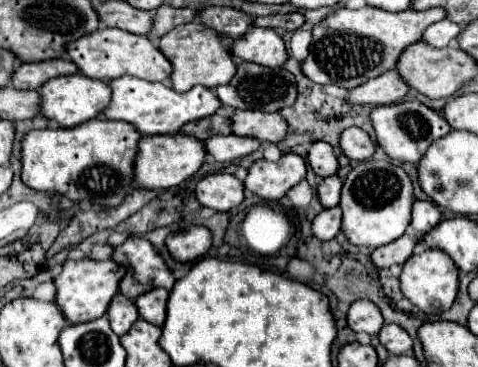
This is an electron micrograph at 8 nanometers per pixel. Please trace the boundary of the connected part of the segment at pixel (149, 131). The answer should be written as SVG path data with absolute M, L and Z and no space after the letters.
M118 77L110 81L112 87L112 101L104 109L106 119L118 119L132 123L144 135L164 135L164 133L178 133L182 125L188 121L196 121L202 117L210 117L216 113L222 103L216 93L204 85L196 85L186 93L172 91L164 83L148 83L138 77Z

